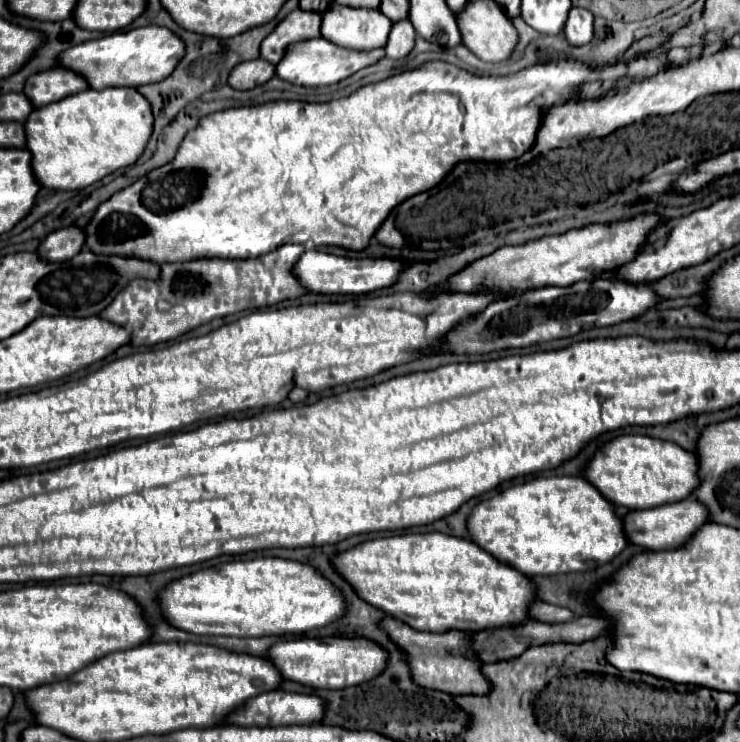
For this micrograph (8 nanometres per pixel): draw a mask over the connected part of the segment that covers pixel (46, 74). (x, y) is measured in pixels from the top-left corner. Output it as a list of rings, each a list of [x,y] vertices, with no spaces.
[[[54,66],[50,70],[32,74],[26,80],[24,94],[32,100],[34,108],[42,108],[46,104],[52,104],[56,100],[62,100],[64,96],[88,90],[90,84],[84,76],[76,74],[74,70],[68,70],[66,66]]]

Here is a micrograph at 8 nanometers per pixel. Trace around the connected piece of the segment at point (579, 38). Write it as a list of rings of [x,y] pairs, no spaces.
[[[572,8],[564,34],[570,44],[574,44],[574,42],[588,44],[594,38],[594,16],[584,8]]]

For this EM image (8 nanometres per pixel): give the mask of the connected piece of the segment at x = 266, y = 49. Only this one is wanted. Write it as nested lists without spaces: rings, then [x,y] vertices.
[[[294,10],[290,12],[274,30],[268,34],[260,46],[260,56],[272,64],[278,64],[288,46],[294,42],[304,42],[320,36],[322,18],[318,12]]]

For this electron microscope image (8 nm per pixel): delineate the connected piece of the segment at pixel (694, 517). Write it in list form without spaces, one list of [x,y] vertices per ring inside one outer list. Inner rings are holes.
[[[696,498],[680,500],[680,504],[666,504],[652,510],[636,510],[630,512],[624,518],[624,530],[628,532],[628,538],[632,544],[644,546],[648,550],[678,550],[688,544],[688,540],[706,524],[708,520],[708,508],[700,504]]]

